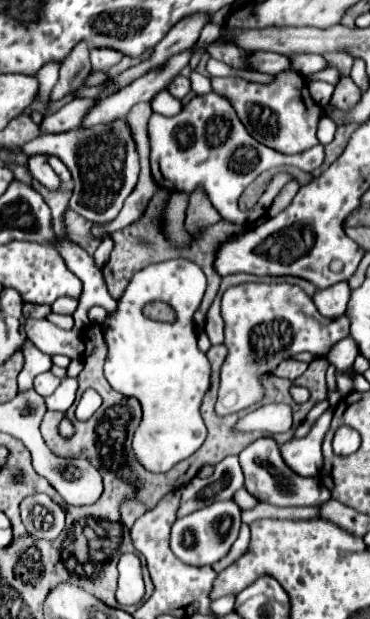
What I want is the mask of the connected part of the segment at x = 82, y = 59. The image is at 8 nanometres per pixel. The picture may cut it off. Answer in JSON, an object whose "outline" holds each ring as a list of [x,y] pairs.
{"outline":[[[82,41],[80,45],[76,45],[70,57],[64,59],[60,67],[60,79],[52,89],[52,101],[60,101],[66,95],[70,95],[70,91],[78,89],[88,77],[88,73],[90,73],[90,49]]]}

